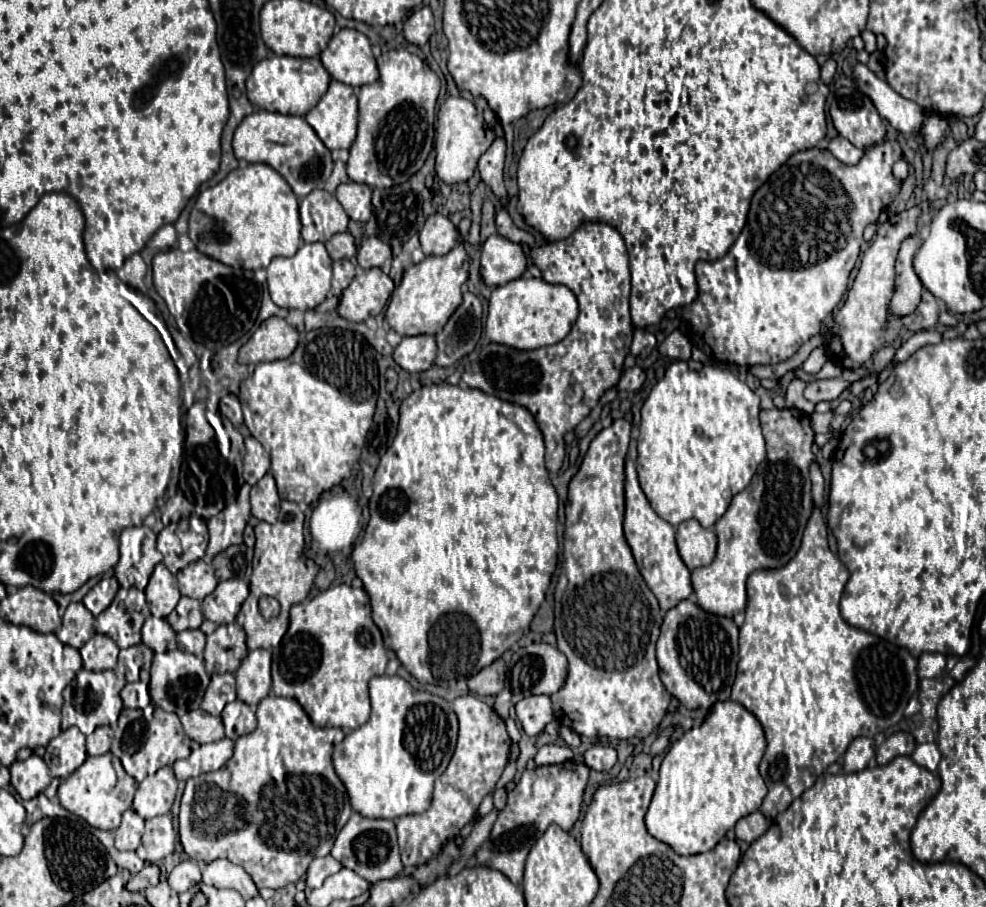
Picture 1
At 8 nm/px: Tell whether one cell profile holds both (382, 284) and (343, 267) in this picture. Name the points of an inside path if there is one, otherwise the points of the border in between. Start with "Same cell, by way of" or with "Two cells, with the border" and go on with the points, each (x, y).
Two cells, with the border (337, 300), (341, 298), (344, 289), (346, 289), (346, 287), (350, 285), (352, 279), (354, 279), (355, 274), (357, 272)

